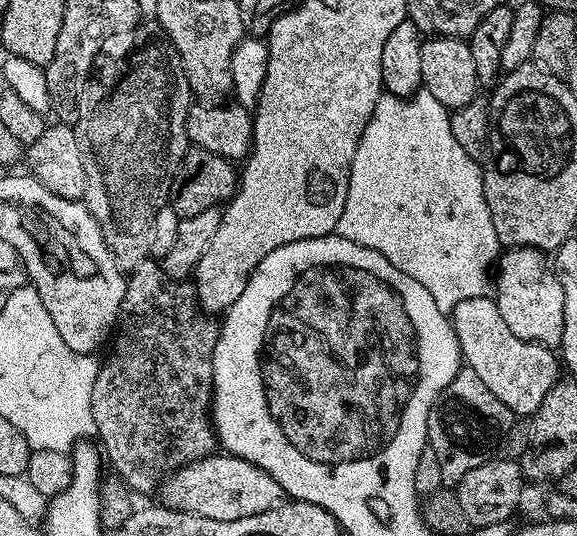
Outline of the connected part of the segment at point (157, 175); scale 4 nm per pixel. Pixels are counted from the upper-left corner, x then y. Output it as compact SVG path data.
M157 21L149 22L139 22L138 26L128 29L124 33L110 35L104 40L98 50L98 56L94 59L94 69L90 72L86 90L82 92L79 98L76 112L76 130L78 138L82 141L82 156L84 157L84 177L88 177L88 185L84 185L84 197L81 202L85 203L86 208L92 213L92 217L96 217L96 221L106 238L106 244L110 246L110 252L118 260L118 266L123 269L133 269L144 260L151 258L148 249L150 226L159 209L167 206L170 197L170 184L174 182L174 172L182 164L182 159L188 150L186 114L192 106L190 83L186 79L180 57L176 53L176 49L170 44L169 37L162 31L162 26Z

